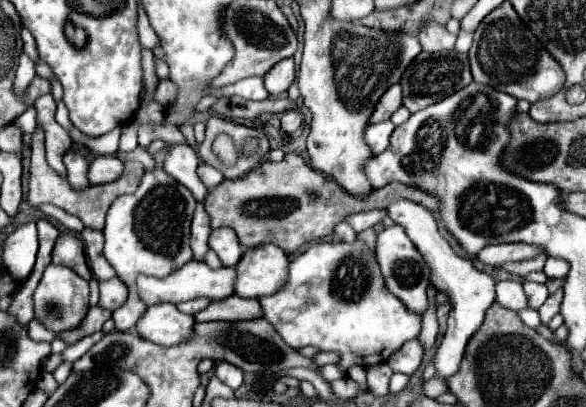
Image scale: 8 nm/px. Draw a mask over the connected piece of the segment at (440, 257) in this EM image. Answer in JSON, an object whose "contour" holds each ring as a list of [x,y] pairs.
{"contour":[[[396,199],[386,207],[386,213],[396,225],[404,227],[406,235],[410,237],[414,247],[422,253],[422,257],[430,269],[432,285],[438,291],[446,293],[450,303],[452,303],[452,311],[448,317],[448,329],[444,333],[440,347],[436,349],[436,355],[434,355],[436,377],[446,379],[448,375],[454,375],[458,371],[468,339],[482,325],[484,311],[494,301],[494,279],[488,273],[478,271],[470,259],[462,259],[452,251],[448,241],[438,233],[436,219],[434,219],[434,213],[430,209],[422,207],[420,203],[410,203],[408,199]]]}

